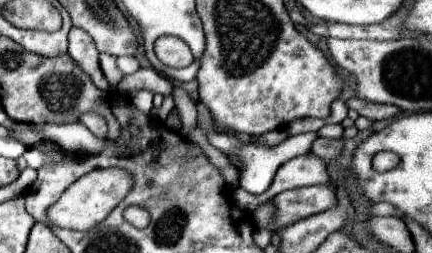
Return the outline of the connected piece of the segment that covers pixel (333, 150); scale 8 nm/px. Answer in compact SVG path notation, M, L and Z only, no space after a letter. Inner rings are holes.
M318 137L318 141L312 145L312 152L328 163L342 153L342 147L344 147L344 143L340 139Z

